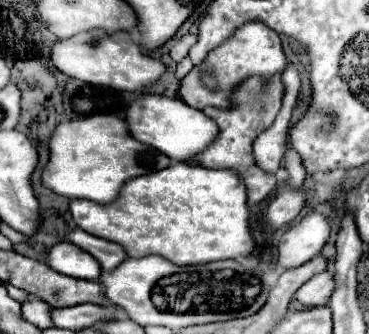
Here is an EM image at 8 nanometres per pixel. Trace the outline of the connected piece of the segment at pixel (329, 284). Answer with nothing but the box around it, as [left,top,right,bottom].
[296,270,336,308]

